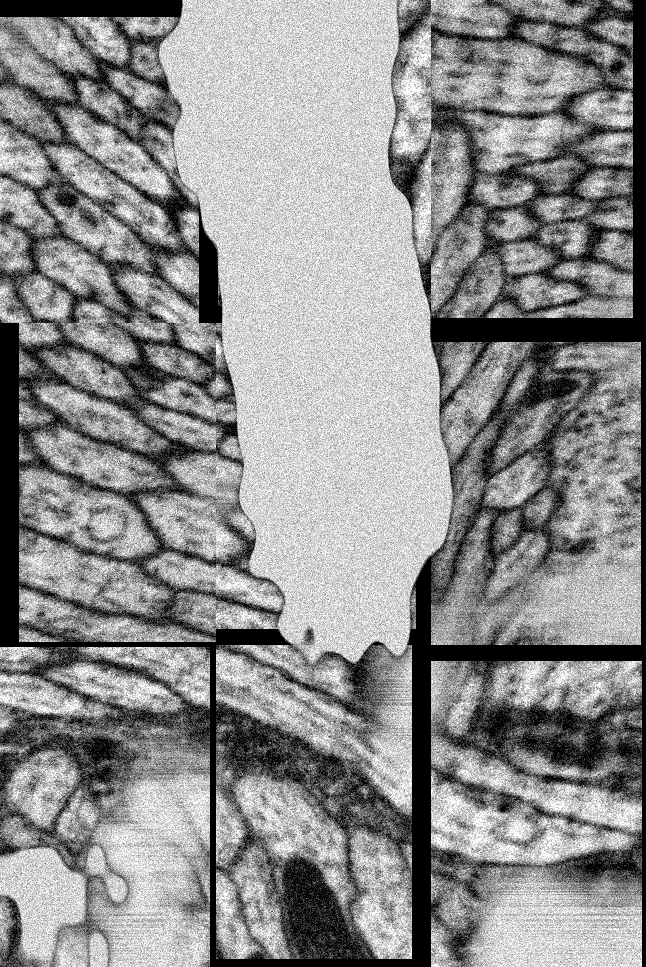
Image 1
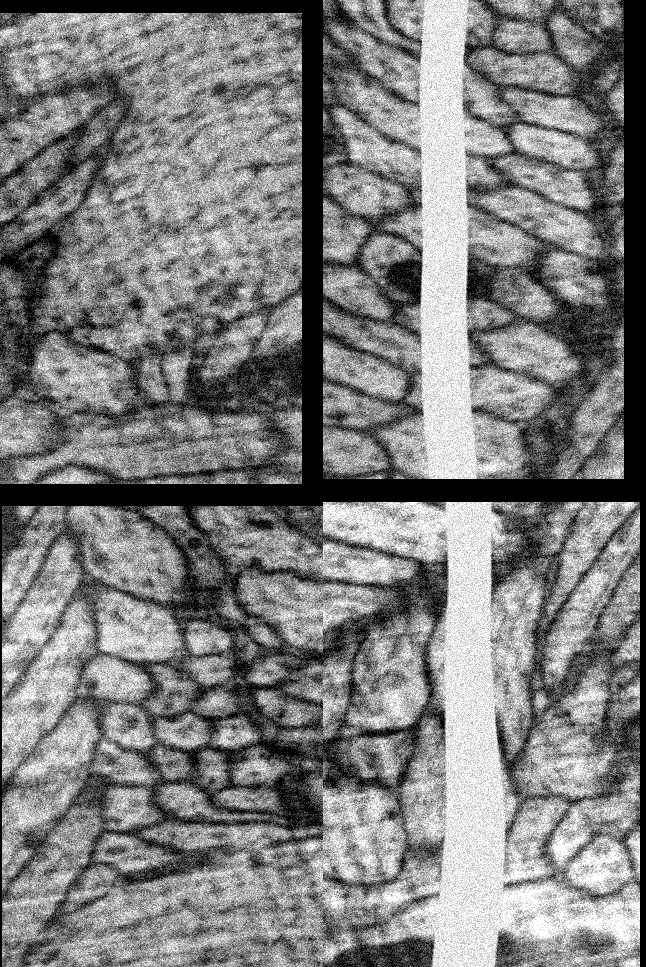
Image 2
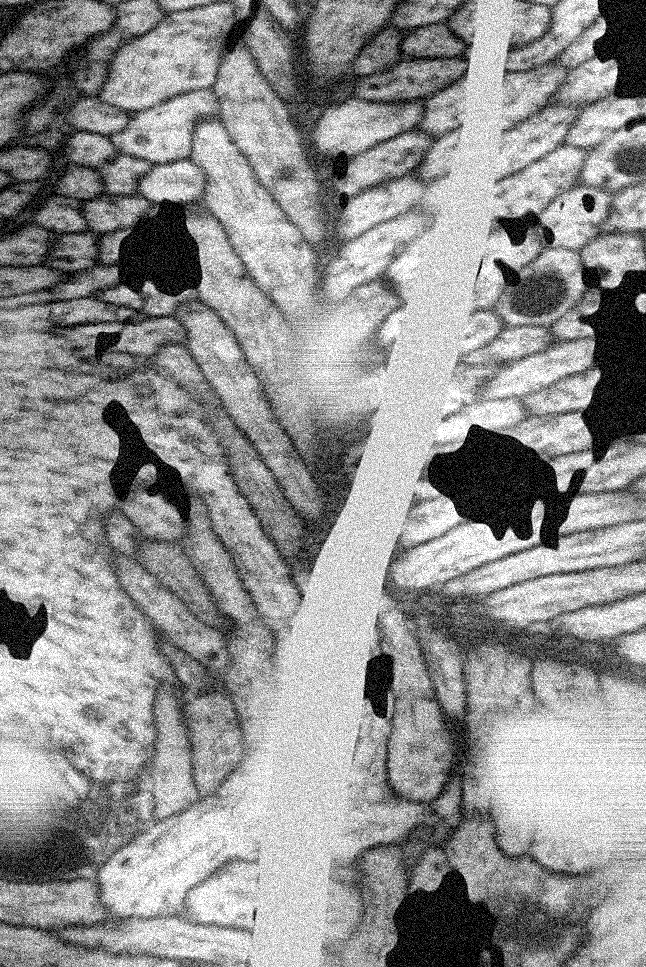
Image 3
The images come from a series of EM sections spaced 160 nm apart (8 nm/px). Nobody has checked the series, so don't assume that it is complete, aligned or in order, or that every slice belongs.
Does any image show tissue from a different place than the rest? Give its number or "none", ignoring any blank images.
none

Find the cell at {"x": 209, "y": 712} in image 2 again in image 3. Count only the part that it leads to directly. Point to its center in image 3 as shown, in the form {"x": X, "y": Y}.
{"x": 76, "y": 182}

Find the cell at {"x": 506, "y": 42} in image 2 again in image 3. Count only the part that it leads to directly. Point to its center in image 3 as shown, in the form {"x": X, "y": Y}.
{"x": 436, "y": 42}

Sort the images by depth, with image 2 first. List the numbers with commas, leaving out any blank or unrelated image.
2, 3, 1

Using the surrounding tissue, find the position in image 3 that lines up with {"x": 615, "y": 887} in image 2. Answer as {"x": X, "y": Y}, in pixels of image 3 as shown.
{"x": 411, "y": 883}

